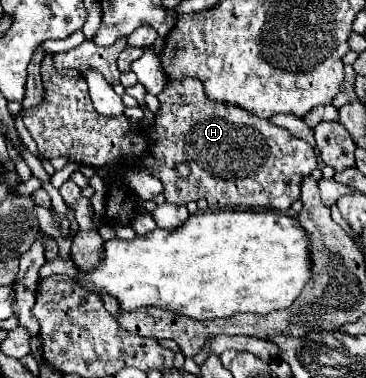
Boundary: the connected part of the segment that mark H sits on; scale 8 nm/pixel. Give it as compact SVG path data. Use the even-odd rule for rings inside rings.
M44 54L40 74L46 86L46 100L34 110L22 110L24 124L36 140L40 154L44 154L48 160L64 156L76 162L78 166L108 170L108 192L104 198L104 214L100 216L100 220L108 226L130 226L136 216L136 206L140 198L126 184L126 168L148 170L164 184L166 202L176 206L186 206L188 202L206 198L210 210L270 208L288 212L290 206L300 198L302 176L310 174L318 166L316 152L306 140L298 140L288 130L282 130L262 118L254 118L252 114L246 114L246 110L238 110L238 106L222 106L220 102L210 102L198 78L182 78L180 82L168 80L164 90L158 94L160 110L154 116L154 124L150 128L140 130L134 128L130 118L126 118L124 114L114 118L102 118L102 114L98 114L90 102L84 76L78 74L78 70L54 70L54 54ZM178 164L190 166L190 174L186 178L178 176Z

